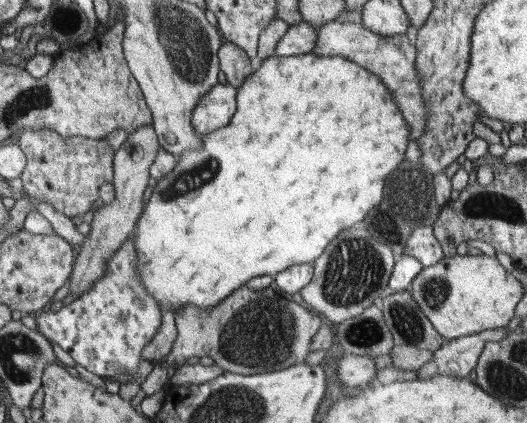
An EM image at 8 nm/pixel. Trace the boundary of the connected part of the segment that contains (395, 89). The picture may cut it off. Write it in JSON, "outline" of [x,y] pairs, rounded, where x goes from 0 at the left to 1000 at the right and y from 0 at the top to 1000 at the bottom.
{"outline":[[[624,50],[605,64],[605,78],[602,78],[590,123],[602,132],[651,132],[651,137],[689,156],[704,175],[715,175],[715,184],[746,222],[753,255],[761,260],[765,279],[782,303],[780,317],[784,322],[803,319],[814,260],[799,227],[803,180],[791,175],[789,109],[770,80],[744,87],[727,85],[693,66],[687,54]]]}

